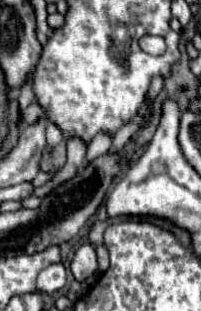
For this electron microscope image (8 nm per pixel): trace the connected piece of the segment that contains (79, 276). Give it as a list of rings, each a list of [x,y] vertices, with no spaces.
[[[83,243],[71,261],[71,271],[77,281],[85,281],[97,273],[97,253],[91,243]]]

